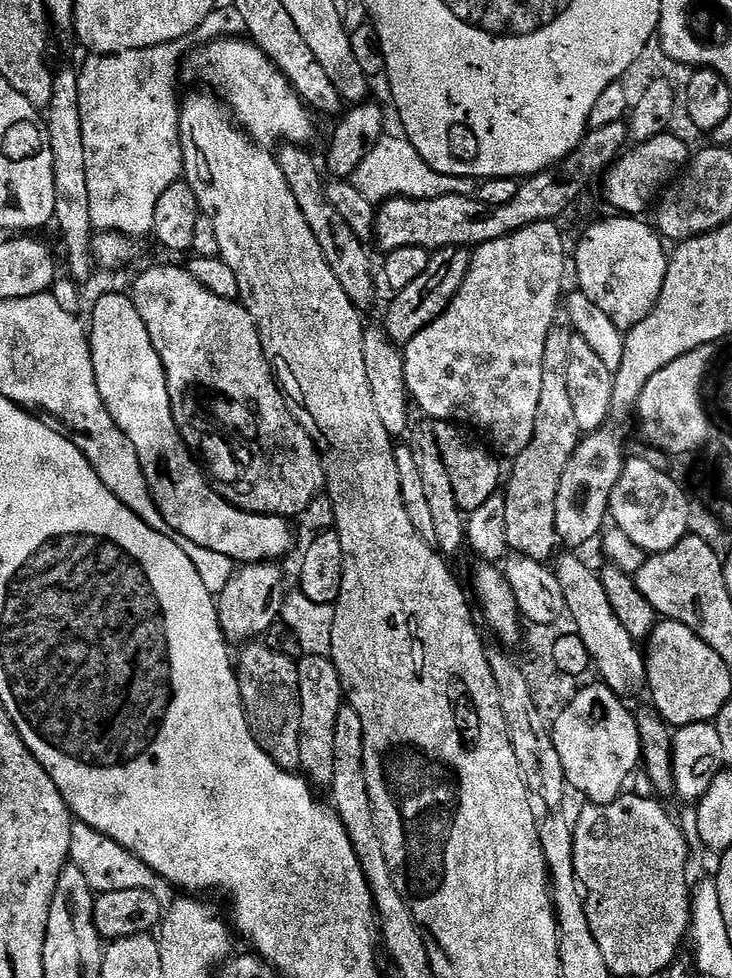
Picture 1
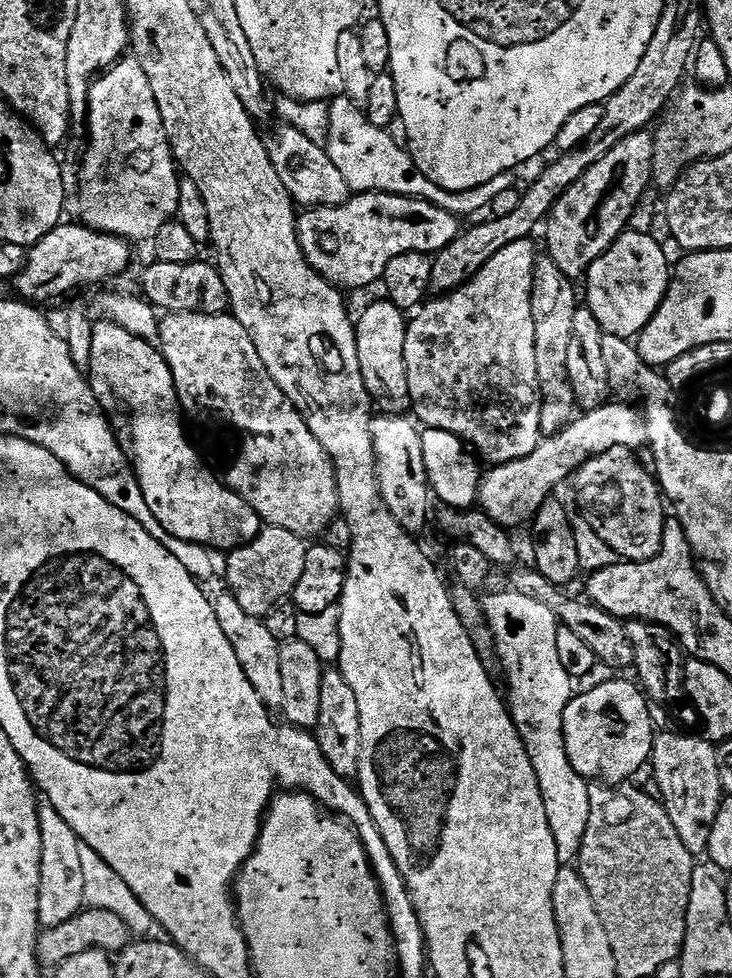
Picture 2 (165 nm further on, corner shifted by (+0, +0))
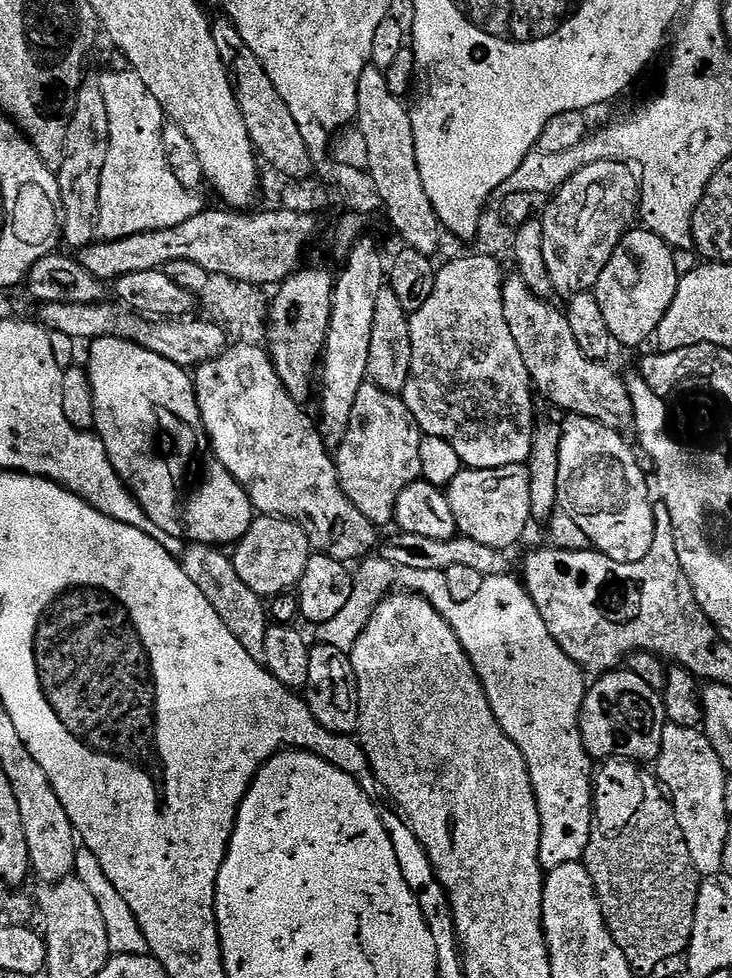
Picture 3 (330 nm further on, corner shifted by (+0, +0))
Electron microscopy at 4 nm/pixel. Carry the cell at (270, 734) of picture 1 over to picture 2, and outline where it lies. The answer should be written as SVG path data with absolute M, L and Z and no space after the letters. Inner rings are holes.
M231 594L215 597L214 607L218 626L222 626L222 634L230 642L250 686L258 690L264 705L270 710L279 710L282 706L282 658L280 657L281 641L264 625L265 621L254 614L246 614L238 603L238 598Z

